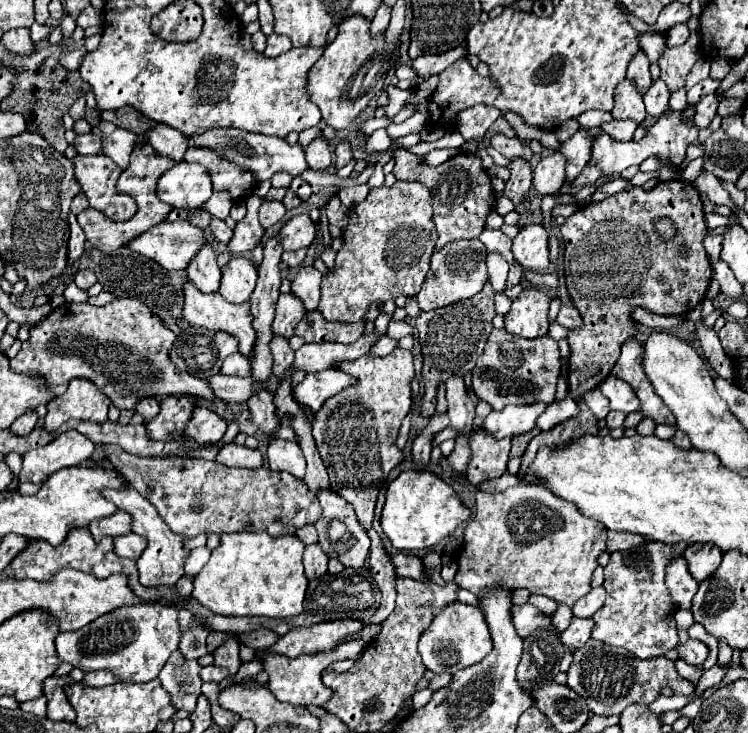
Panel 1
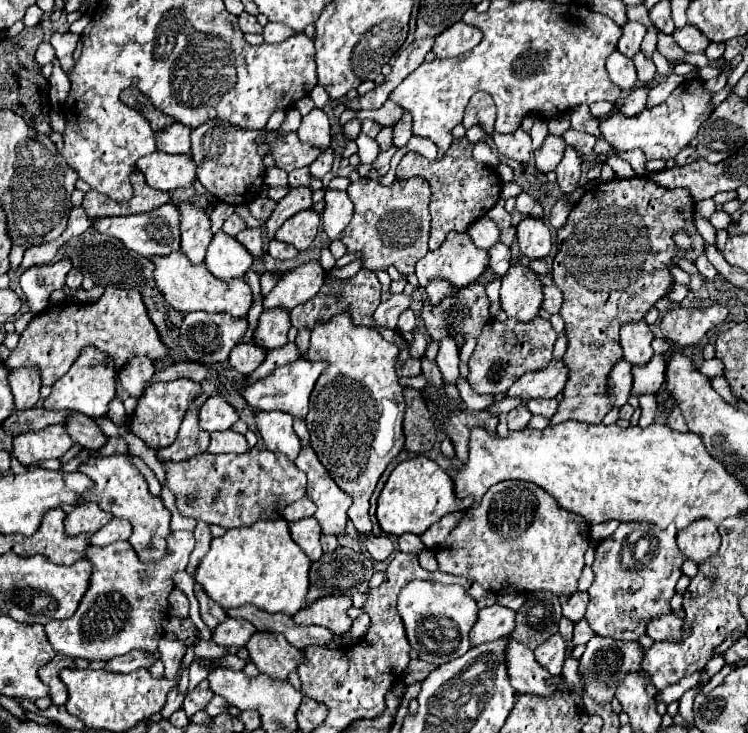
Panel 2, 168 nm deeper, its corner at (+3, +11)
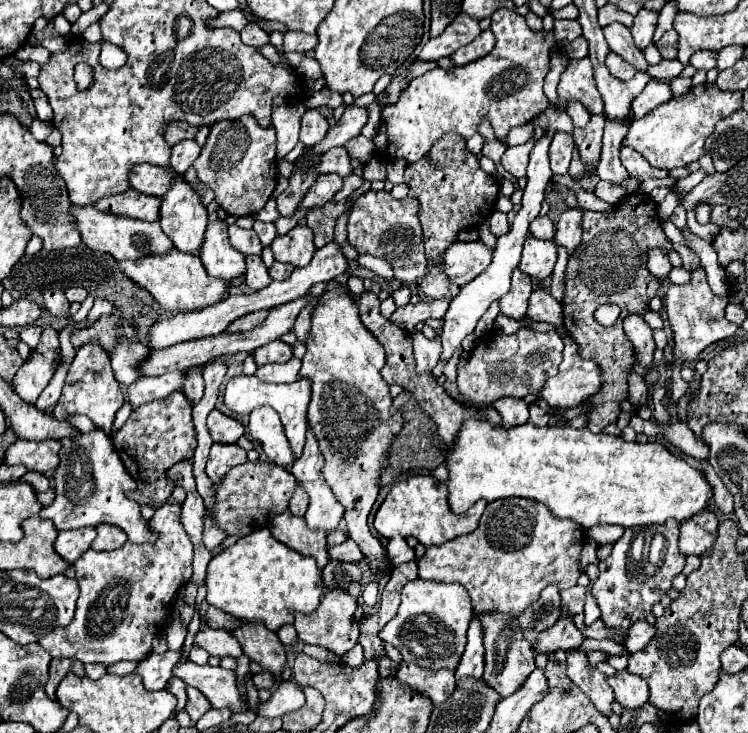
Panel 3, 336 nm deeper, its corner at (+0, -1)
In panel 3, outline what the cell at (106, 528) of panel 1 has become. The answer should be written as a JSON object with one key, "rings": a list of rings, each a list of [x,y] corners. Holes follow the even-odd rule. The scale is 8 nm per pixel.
{"rings":[[[96,528],[64,530],[64,532],[58,534],[54,548],[64,560],[76,562],[76,558],[80,558],[90,548],[94,538],[96,538]]]}

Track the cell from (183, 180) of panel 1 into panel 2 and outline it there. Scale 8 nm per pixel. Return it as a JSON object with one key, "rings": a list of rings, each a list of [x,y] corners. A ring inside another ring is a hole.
{"rings":[[[153,152],[137,160],[137,170],[145,176],[147,184],[155,190],[189,188],[197,178],[195,162],[187,156],[169,156],[165,152]]]}

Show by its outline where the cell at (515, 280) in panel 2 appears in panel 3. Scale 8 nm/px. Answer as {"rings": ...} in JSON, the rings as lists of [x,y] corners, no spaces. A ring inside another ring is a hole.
{"rings":[[[518,268],[512,272],[512,288],[508,294],[500,298],[500,312],[512,320],[522,320],[528,310],[528,300],[532,294],[530,276],[520,272]]]}

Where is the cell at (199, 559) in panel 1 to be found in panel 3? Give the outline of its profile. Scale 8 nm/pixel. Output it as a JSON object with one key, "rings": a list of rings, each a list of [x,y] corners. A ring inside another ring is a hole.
{"rings":[[[162,504],[148,524],[160,532],[154,544],[126,542],[112,552],[88,550],[74,562],[80,584],[76,616],[70,626],[56,628],[40,640],[40,646],[52,658],[110,666],[120,660],[140,662],[152,652],[152,640],[164,630],[166,618],[174,608],[176,592],[192,576],[194,548],[180,524],[178,504]]]}

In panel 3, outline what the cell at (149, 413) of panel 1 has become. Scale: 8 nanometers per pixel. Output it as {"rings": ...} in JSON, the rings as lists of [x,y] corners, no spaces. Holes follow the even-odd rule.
{"rings":[[[122,340],[110,354],[116,380],[124,386],[130,386],[136,380],[144,378],[144,374],[140,372],[140,364],[144,364],[144,356],[148,356],[148,348],[144,344]]]}

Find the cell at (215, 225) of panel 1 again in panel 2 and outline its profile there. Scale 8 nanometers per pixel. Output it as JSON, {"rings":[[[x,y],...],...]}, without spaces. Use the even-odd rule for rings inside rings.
{"rings":[[[231,214],[227,220],[225,220],[225,224],[223,224],[223,232],[225,234],[229,234],[229,236],[237,236],[241,230],[245,230],[247,226],[245,226],[245,222],[241,220],[241,216],[239,214]]]}

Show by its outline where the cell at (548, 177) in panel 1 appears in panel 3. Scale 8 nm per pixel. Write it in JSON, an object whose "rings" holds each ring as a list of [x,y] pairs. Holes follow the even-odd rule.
{"rings":[[[556,132],[550,144],[550,168],[552,174],[568,174],[568,166],[572,160],[572,150],[574,150],[574,140],[572,134]]]}

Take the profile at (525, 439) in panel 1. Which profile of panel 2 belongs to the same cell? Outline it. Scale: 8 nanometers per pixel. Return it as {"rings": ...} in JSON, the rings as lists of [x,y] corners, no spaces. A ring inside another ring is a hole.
{"rings":[[[521,404],[517,408],[513,408],[509,414],[507,414],[507,424],[509,424],[509,430],[515,432],[515,430],[521,430],[529,424],[531,420],[531,412]]]}

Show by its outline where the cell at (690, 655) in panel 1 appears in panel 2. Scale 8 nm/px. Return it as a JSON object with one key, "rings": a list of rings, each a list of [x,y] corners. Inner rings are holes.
{"rings":[[[665,614],[647,622],[645,632],[653,640],[681,640],[681,618],[675,614]]]}

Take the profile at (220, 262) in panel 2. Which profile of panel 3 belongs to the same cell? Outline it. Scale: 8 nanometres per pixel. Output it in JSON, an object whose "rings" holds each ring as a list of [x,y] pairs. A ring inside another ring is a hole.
{"rings":[[[226,222],[208,224],[200,260],[202,260],[208,276],[222,278],[226,282],[240,278],[246,272],[244,254],[234,250],[228,242],[228,224]]]}

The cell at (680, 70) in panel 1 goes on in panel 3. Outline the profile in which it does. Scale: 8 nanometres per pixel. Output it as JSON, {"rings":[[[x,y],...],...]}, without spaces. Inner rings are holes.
{"rings":[[[606,4],[606,6],[598,8],[598,22],[600,22],[600,26],[606,26],[606,24],[610,24],[610,22],[620,22],[620,24],[628,26],[628,24],[634,22],[634,16],[618,10],[618,8],[612,6],[612,4]]]}

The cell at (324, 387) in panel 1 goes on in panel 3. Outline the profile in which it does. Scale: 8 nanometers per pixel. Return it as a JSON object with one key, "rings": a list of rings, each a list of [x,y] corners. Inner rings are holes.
{"rings":[[[236,376],[232,378],[228,384],[226,384],[226,390],[224,390],[224,404],[226,408],[230,408],[232,412],[236,414],[244,414],[248,416],[254,408],[260,408],[260,406],[272,406],[280,418],[282,418],[282,424],[286,428],[286,436],[290,440],[290,446],[296,454],[296,458],[302,454],[302,448],[304,448],[304,442],[306,442],[306,430],[308,430],[308,400],[310,400],[310,394],[312,394],[312,382],[308,378],[300,378],[292,384],[264,384],[260,382],[256,376]]]}

